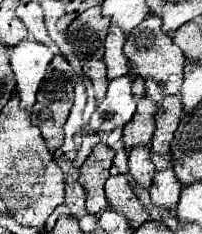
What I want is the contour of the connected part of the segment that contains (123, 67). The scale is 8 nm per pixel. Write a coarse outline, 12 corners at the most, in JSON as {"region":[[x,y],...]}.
{"region":[[110,26],[104,62],[108,78],[130,72],[126,34]]}

